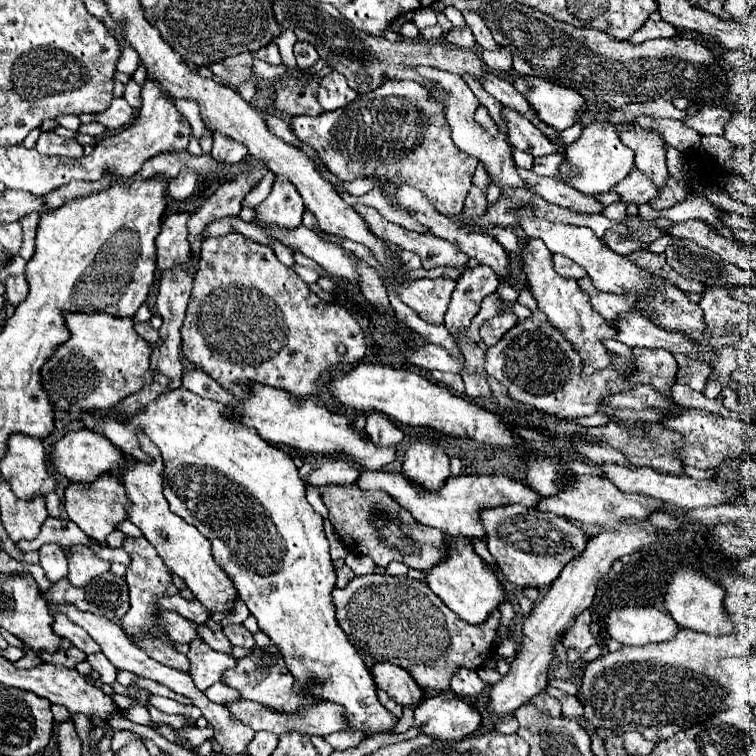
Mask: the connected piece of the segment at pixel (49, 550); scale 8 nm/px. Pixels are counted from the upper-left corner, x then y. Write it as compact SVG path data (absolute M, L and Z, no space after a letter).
M42 546L40 548L40 566L44 568L44 574L50 582L58 582L68 574L68 562L66 554L60 550L60 546Z

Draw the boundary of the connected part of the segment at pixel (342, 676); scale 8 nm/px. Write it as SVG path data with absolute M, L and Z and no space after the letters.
M176 388L158 396L154 404L142 408L124 424L114 418L94 420L90 412L84 414L84 422L90 430L100 432L136 460L146 460L134 436L138 426L158 446L164 460L164 496L170 502L170 508L210 540L218 564L222 564L222 570L232 578L234 588L246 602L250 614L256 616L258 628L282 654L286 668L294 676L294 690L316 700L344 706L348 730L362 730L366 736L392 732L398 718L378 702L376 684L368 668L336 622L336 608L332 602L336 572L322 528L324 518L308 504L306 486L300 480L290 454L264 442L252 428L224 418L224 408L226 406L220 402L204 400L186 388Z

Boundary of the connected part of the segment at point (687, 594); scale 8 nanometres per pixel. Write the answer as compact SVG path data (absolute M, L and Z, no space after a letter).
M678 568L678 572L674 572L674 576L670 576L668 580L664 594L664 608L680 626L720 636L730 634L734 628L728 620L722 600L724 600L724 588L720 584L712 582L702 572L694 572L694 568Z

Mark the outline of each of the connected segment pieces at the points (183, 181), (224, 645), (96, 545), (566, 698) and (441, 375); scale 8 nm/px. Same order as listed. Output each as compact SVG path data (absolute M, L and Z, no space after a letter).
M182 170L176 178L170 178L168 180L168 194L174 200L182 200L184 202L186 198L190 198L194 194L196 182L198 182L198 176L194 176L188 170Z
M198 624L198 636L210 644L214 650L220 650L220 652L230 652L230 642L228 638L222 634L222 632L214 632L210 630L206 624Z
M90 540L88 548L92 548L92 552L94 552L98 558L106 560L106 562L122 562L122 564L126 564L126 566L130 564L130 556L124 552L124 548L110 548L110 546L100 544L98 540Z
M550 686L544 688L544 692L560 702L560 706L562 706L562 716L566 716L566 718L582 716L582 704L578 702L576 696L570 696L570 694L566 694L566 692L558 690L558 688L550 688Z
M434 370L432 376L434 376L442 386L446 386L448 390L452 390L454 394L458 394L458 396L464 396L464 394L466 394L466 388L464 388L464 382L462 382L462 376L460 376L460 374Z

